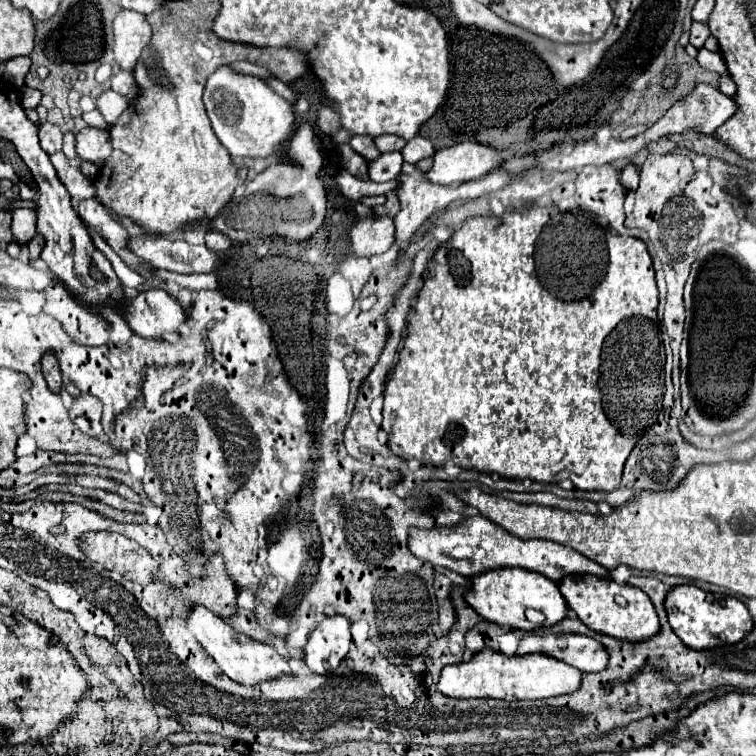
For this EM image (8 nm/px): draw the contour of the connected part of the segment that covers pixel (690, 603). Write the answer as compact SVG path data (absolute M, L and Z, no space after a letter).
M677 586L667 594L665 610L669 624L675 634L693 650L711 650L725 644L741 642L753 630L753 616L749 614L745 602L727 594L713 594L713 600L707 600L707 592L697 586Z

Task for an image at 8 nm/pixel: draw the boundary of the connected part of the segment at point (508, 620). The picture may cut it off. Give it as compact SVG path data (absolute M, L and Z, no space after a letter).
M499 568L499 570L489 570L489 574L479 574L479 576L471 578L471 590L465 594L465 600L487 622L495 622L499 626L507 624L511 628L519 628L525 632L537 630L537 626L531 624L525 616L527 608L541 610L547 616L545 626L555 626L563 618L567 618L567 602L565 602L563 594L559 594L559 584L551 582L543 574L535 574L531 570Z

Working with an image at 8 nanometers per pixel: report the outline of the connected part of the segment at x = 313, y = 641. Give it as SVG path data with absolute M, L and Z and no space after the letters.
M345 616L325 618L309 636L305 646L305 662L315 674L329 674L347 656L349 646L349 620Z

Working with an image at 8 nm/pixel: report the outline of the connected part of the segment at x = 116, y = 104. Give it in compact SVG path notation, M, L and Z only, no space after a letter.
M105 90L99 100L97 100L97 108L101 110L103 118L113 124L129 106L129 100L123 96L123 94L117 94L113 90Z

